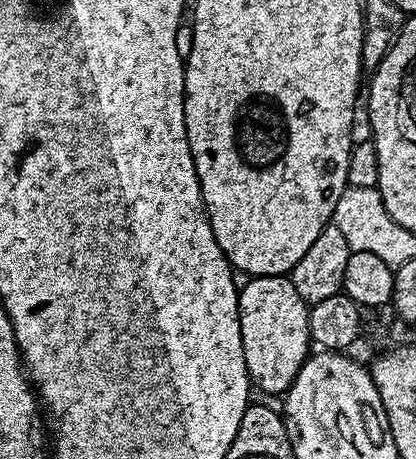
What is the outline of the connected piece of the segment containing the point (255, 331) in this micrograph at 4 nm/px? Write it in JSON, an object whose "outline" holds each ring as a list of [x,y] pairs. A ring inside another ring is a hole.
{"outline":[[[258,275],[249,278],[240,293],[240,328],[242,329],[242,353],[246,357],[246,369],[253,388],[261,387],[268,395],[283,396],[288,386],[298,377],[304,360],[310,354],[308,337],[309,304],[298,297],[298,289],[294,289],[288,275]]]}

